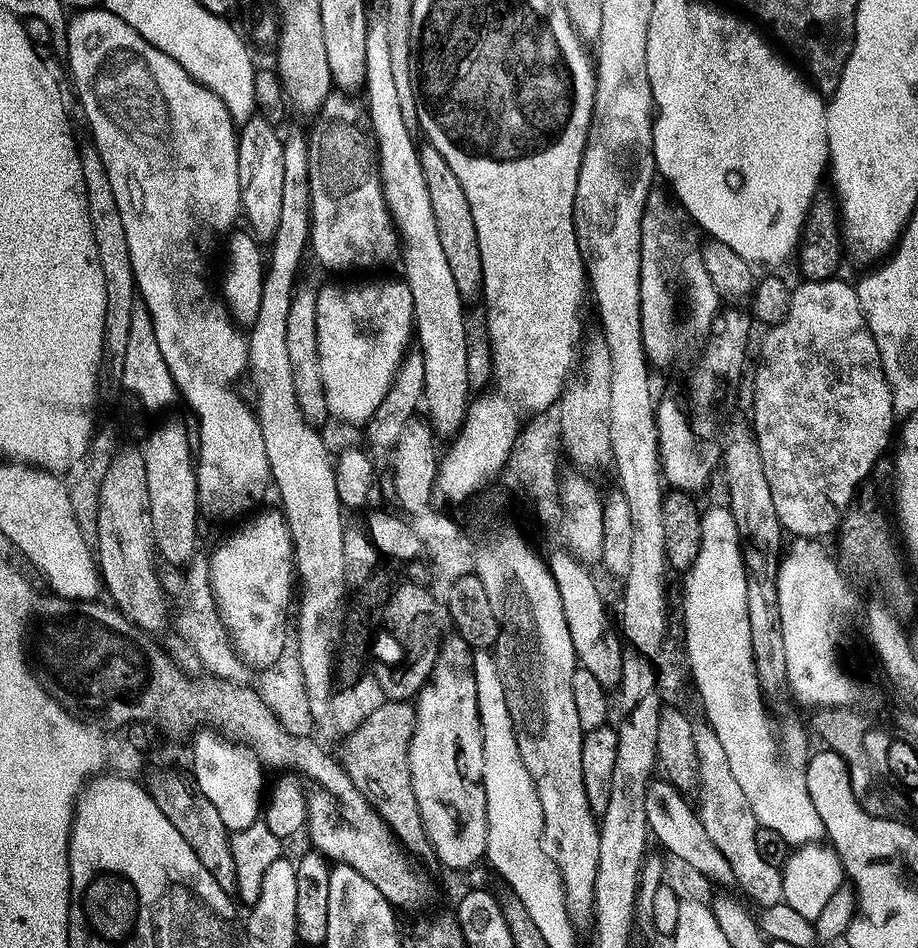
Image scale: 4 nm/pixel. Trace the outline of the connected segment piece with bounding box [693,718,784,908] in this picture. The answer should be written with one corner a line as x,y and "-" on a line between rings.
704,718
693,723
693,734
697,750
698,795
700,794
698,815
702,826
706,826
706,835
709,836
710,842
714,842
714,846
718,846
722,858
730,862
737,889
741,888
760,908
781,903
784,899
781,869
765,863
758,855
755,841
758,825
754,810
750,810
750,802
746,794
742,794
742,786
738,786
734,774
730,774
730,758
726,758
726,750
722,750
718,734
714,734
714,730

